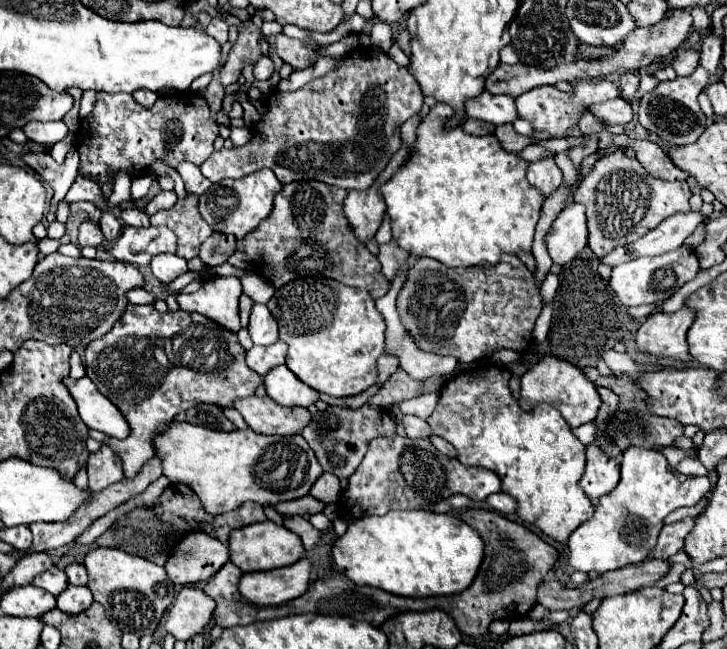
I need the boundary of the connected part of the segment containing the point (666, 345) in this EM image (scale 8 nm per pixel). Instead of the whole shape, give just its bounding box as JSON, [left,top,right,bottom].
[636,307,694,361]

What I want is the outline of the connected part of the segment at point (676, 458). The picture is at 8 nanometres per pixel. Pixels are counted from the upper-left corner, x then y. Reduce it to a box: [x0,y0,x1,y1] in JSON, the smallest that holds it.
[660,447,696,471]

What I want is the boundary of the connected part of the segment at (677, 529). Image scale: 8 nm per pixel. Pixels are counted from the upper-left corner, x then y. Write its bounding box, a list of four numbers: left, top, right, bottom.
[652,517,698,559]

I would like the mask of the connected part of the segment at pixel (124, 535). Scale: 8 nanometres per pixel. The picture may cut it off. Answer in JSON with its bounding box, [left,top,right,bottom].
[96,483,266,565]

